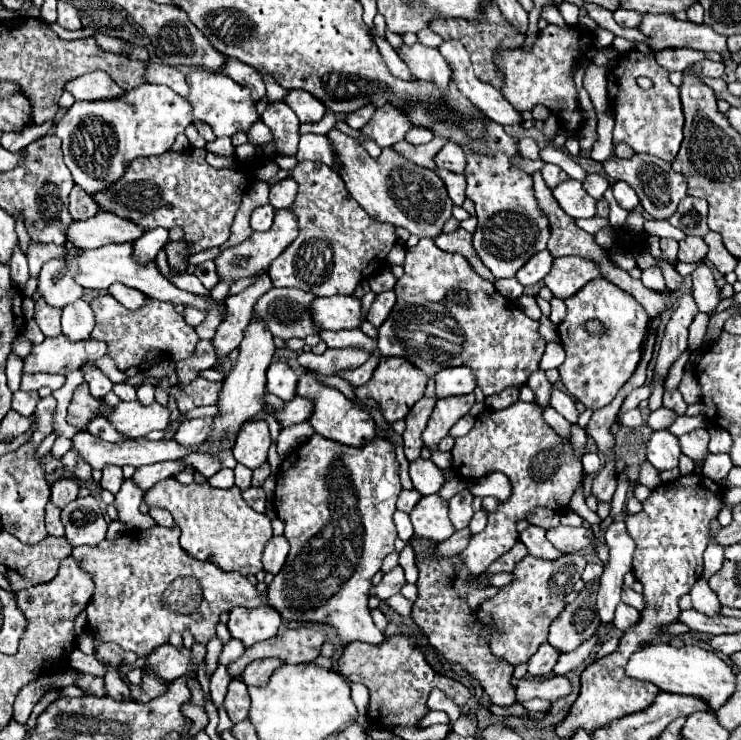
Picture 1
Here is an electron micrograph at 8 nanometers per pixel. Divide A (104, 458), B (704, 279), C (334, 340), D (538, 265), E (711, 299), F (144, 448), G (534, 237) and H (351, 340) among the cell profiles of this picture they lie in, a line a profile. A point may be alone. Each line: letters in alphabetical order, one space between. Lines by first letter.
A F
B E
C H
D
G

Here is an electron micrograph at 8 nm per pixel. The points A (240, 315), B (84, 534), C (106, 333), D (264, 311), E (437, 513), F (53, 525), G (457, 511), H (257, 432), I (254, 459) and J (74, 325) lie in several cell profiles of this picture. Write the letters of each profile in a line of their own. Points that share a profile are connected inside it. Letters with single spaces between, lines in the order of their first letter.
A
B
C
D
E
F
G
H I
J

